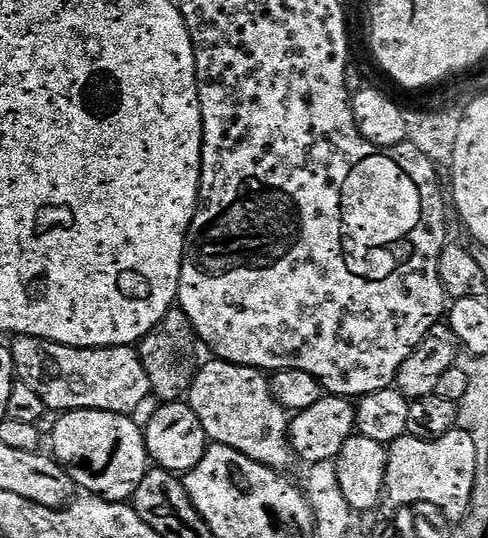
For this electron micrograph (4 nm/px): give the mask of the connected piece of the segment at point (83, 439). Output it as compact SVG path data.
M71 409L60 414L51 438L52 456L62 465L74 486L104 501L125 503L143 483L151 468L145 434L129 415L111 411Z

